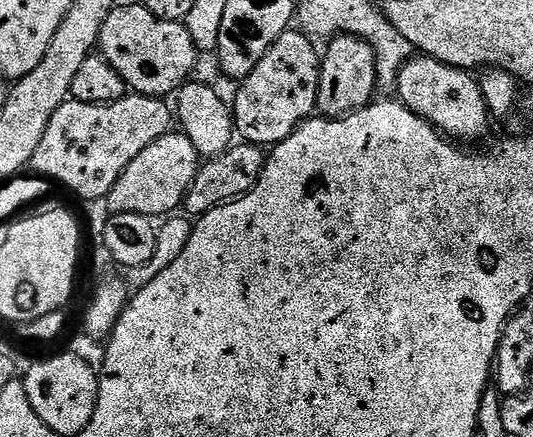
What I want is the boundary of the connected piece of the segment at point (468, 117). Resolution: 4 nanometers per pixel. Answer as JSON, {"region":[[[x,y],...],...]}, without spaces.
{"region":[[[414,56],[405,62],[397,77],[395,94],[411,112],[425,118],[450,139],[462,143],[483,137],[491,123],[480,81],[470,71],[462,70],[460,66],[448,66],[434,58]]]}

